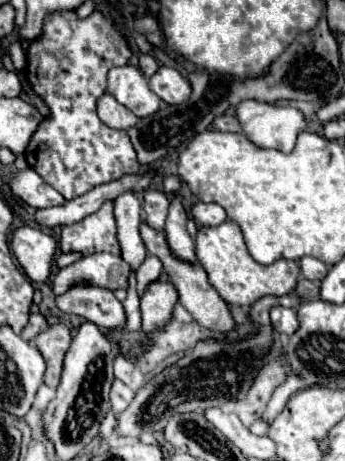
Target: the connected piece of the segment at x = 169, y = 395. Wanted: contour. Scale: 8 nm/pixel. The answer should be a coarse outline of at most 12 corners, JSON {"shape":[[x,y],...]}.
{"shape":[[269,309],[259,335],[201,341],[141,387],[117,417],[119,437],[163,431],[167,415],[243,399],[271,347]]}

